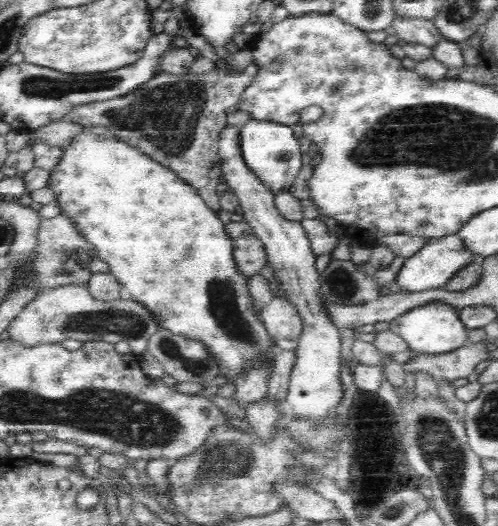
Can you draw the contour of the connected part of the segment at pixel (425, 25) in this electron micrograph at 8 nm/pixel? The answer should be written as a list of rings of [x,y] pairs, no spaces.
[[[395,16],[391,26],[400,43],[418,43],[432,49],[438,46],[436,42],[442,42],[442,35],[433,21]]]

